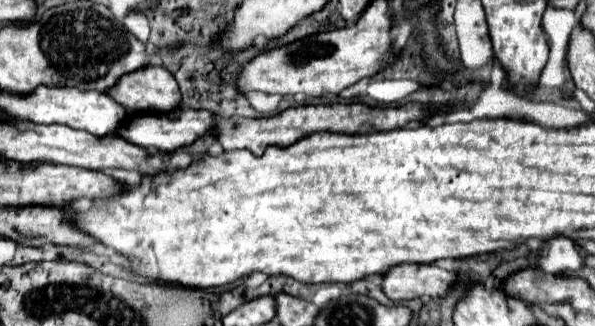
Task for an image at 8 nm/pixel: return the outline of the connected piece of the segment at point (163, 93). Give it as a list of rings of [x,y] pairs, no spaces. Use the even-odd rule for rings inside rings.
[[[162,65],[126,73],[106,91],[130,113],[156,113],[178,107],[178,83]]]

